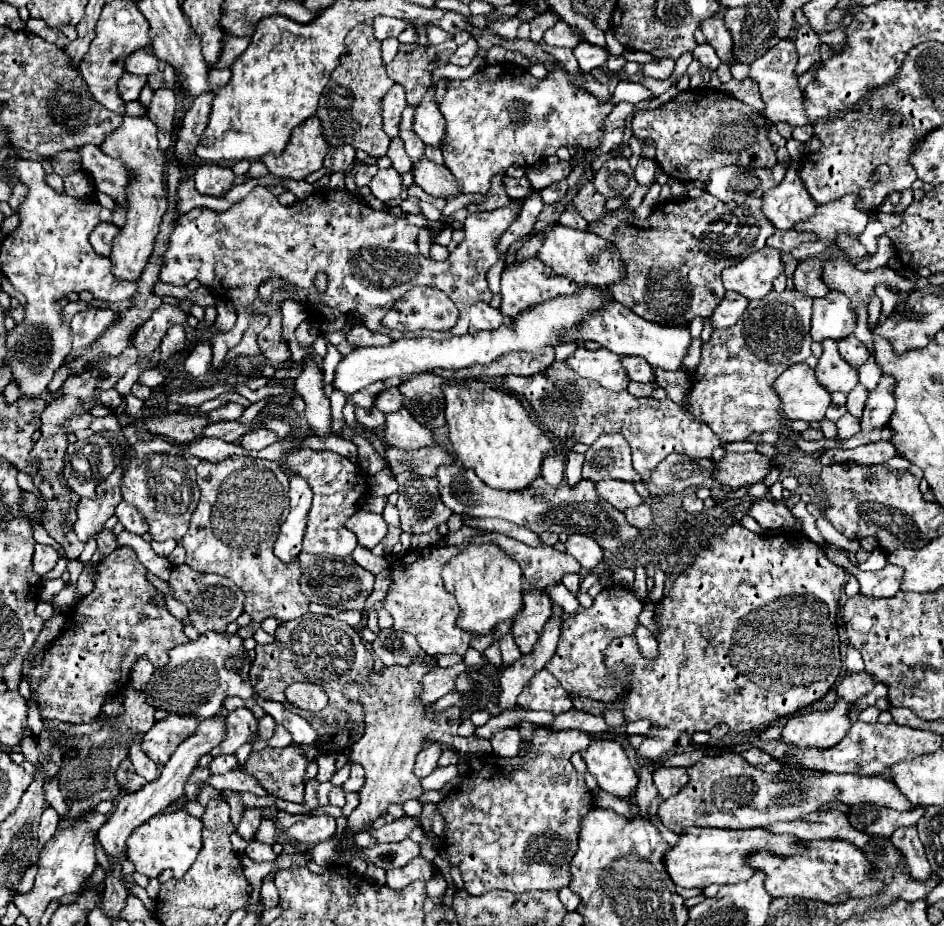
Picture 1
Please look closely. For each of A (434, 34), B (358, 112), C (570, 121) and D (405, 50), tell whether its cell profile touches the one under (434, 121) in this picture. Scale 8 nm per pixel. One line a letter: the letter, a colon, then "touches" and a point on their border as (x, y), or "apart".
A: apart
B: apart
C: touches (445, 125)
D: touches (423, 96)

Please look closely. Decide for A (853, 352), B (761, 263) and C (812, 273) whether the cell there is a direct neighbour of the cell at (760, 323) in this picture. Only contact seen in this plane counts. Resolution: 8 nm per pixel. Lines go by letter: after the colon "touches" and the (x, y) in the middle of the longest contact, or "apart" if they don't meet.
A: apart
B: touches (761, 297)
C: touches (802, 294)

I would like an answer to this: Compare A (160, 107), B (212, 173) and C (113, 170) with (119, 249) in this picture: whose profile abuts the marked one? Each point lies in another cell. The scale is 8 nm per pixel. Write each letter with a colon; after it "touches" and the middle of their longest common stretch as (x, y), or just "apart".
A: touches (157, 133)
B: apart
C: touches (125, 169)

